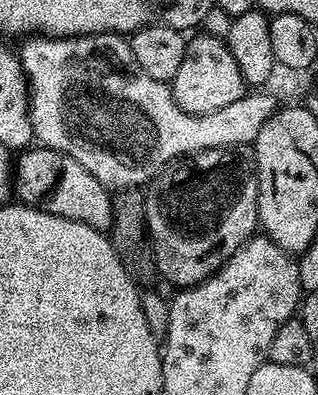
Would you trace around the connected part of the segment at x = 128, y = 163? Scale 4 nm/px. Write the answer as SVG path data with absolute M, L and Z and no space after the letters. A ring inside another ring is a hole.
M33 35L25 38L21 43L24 44L18 47L18 58L25 75L28 76L28 85L30 88L28 108L30 109L30 117L32 118L33 136L43 146L52 147L56 151L61 151L70 157L74 157L74 161L78 161L78 165L82 165L82 169L90 169L90 173L94 173L94 177L98 177L98 181L102 181L102 185L109 189L139 188L141 185L147 185L172 160L183 159L185 155L193 155L206 149L248 147L249 145L255 144L256 138L258 137L258 129L262 129L262 125L266 125L266 121L278 109L278 100L274 96L267 93L260 93L260 95L246 93L238 101L233 101L231 105L225 105L222 109L214 109L214 113L206 113L205 115L191 115L190 113L186 113L174 101L172 89L168 83L163 83L146 73L142 73L138 61L134 61L131 42L122 35L67 35L64 39L57 39L50 35Z

